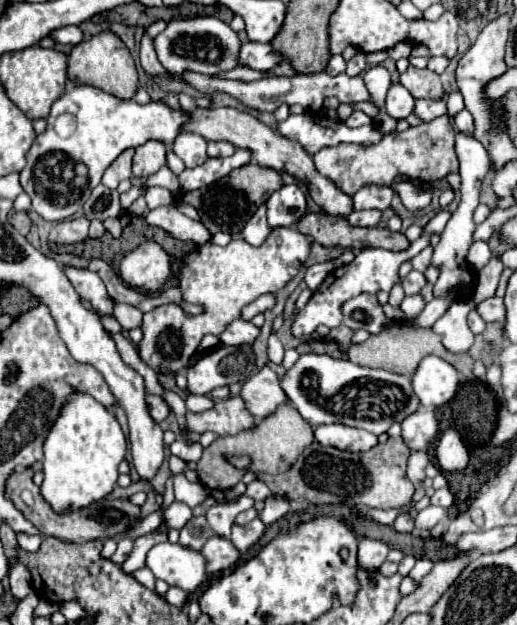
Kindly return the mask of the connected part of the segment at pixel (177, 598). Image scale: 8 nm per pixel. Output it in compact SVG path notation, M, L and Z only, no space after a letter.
M169 587L169 591L165 593L163 599L165 599L167 603L175 605L175 607L181 607L181 605L185 603L185 599L187 599L187 593L185 593L183 589L179 589L179 587Z

